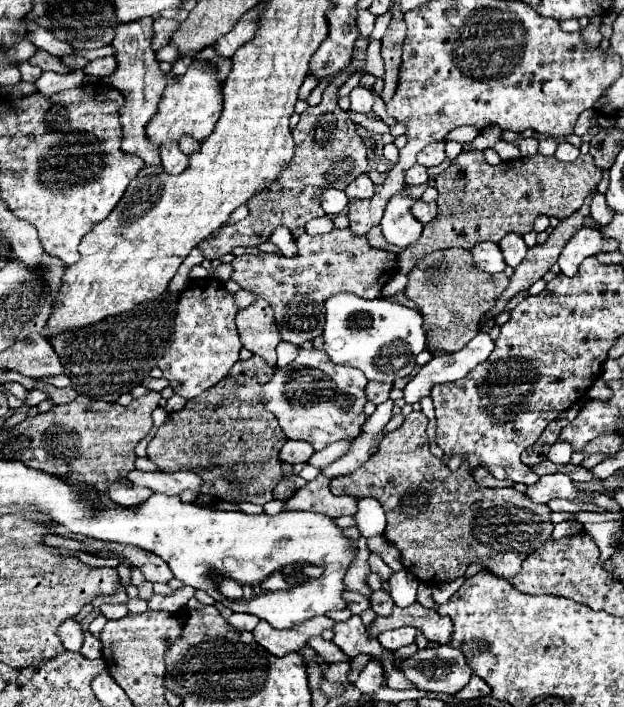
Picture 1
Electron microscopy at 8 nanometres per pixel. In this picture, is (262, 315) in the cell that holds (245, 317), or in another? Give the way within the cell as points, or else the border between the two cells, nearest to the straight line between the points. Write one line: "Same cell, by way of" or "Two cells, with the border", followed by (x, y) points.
Same cell, by way of (253, 318)

